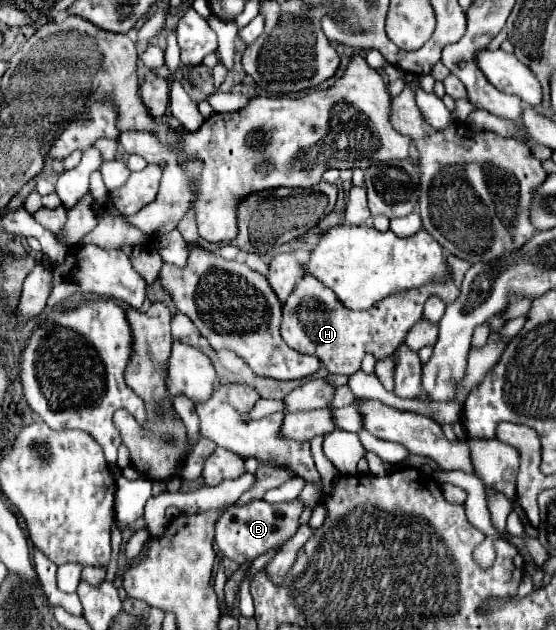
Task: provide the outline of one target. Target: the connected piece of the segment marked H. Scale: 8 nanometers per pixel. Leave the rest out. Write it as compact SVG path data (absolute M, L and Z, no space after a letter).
M448 271L444 281L430 281L422 285L422 289L392 293L366 311L350 311L342 307L328 287L324 287L314 277L304 275L282 307L280 333L294 351L316 355L326 365L328 373L354 375L360 369L362 357L366 353L374 353L376 359L382 359L398 349L410 327L422 317L424 303L430 295L440 295L446 303L452 303L458 297L458 287L452 283Z

